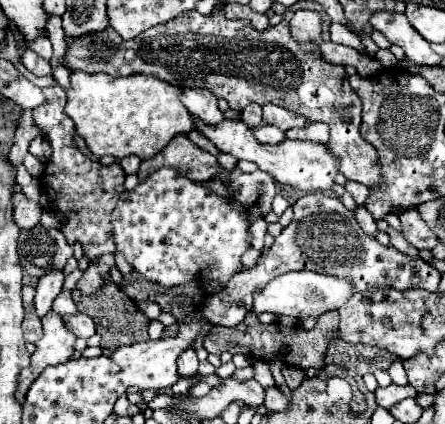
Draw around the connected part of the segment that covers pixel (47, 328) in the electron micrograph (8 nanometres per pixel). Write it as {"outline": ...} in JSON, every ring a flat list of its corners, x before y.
{"outline":[[50,311,44,319,44,335,40,341,36,341,36,353,32,355,32,363,28,369,22,371,20,383,18,383,18,401,24,401,24,395,28,387,38,379,38,375,48,367,48,365,60,365,68,361,74,353,74,333,70,333,64,325,62,315,56,311]]}

